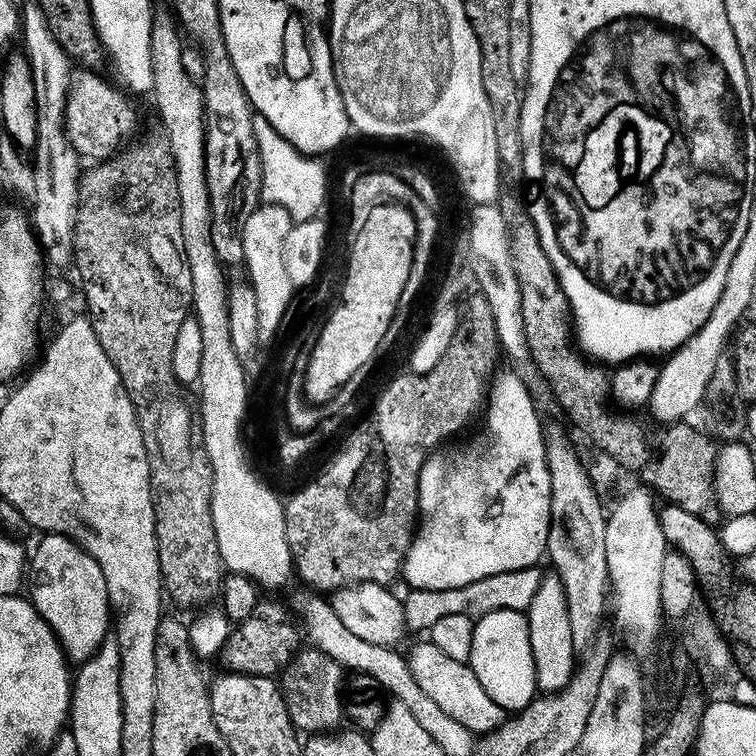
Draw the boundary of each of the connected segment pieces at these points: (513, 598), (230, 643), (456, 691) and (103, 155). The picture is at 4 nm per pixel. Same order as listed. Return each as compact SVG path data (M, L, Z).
M539 567L510 570L502 574L490 574L490 578L478 578L478 582L470 582L470 586L458 586L454 590L422 590L421 588L409 591L404 600L404 619L407 627L420 634L427 633L428 629L449 614L466 614L479 618L490 614L494 610L514 610L527 613L530 602L534 602L534 594L538 594L540 577Z
M262 598L254 606L250 618L239 621L229 631L224 647L220 649L219 659L224 659L224 668L229 672L241 672L247 676L279 677L292 662L292 657L302 648L302 632L292 621L288 608L276 600Z
M424 638L421 644L413 646L406 652L406 659L410 674L414 676L414 681L421 686L423 693L438 702L446 714L450 714L455 722L461 723L473 734L485 734L500 727L506 720L506 713L503 708L482 690L482 682L472 672L468 664L454 662L454 658L449 658L447 654L442 654L438 646L434 646L432 641Z
M77 71L74 76L74 86L69 87L66 94L64 129L70 146L74 146L74 150L85 161L110 160L121 151L125 142L133 139L132 131L136 128L136 110L123 96L125 93L115 83L113 84L107 84L96 72Z

